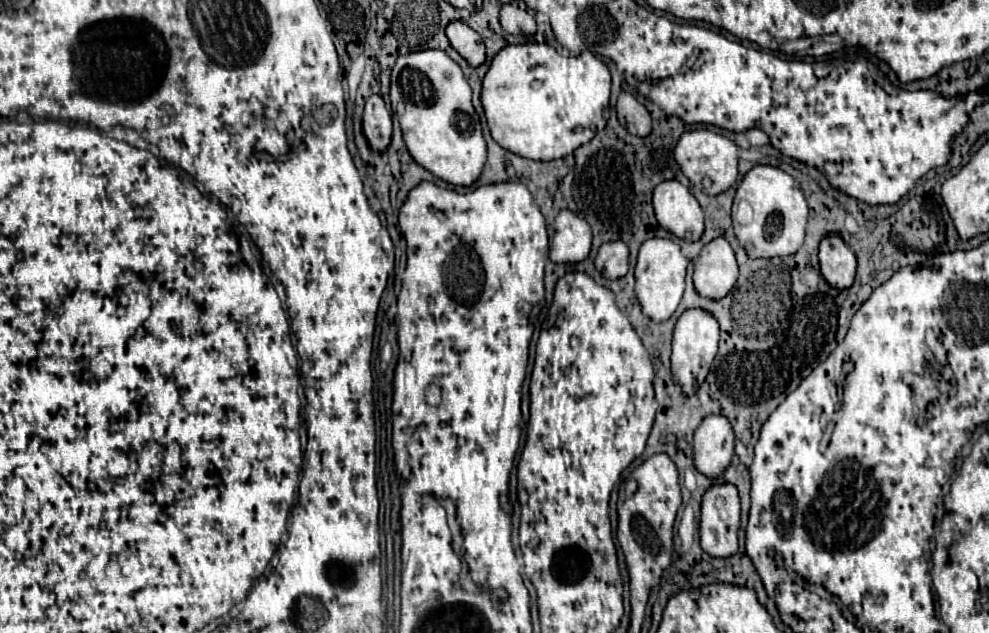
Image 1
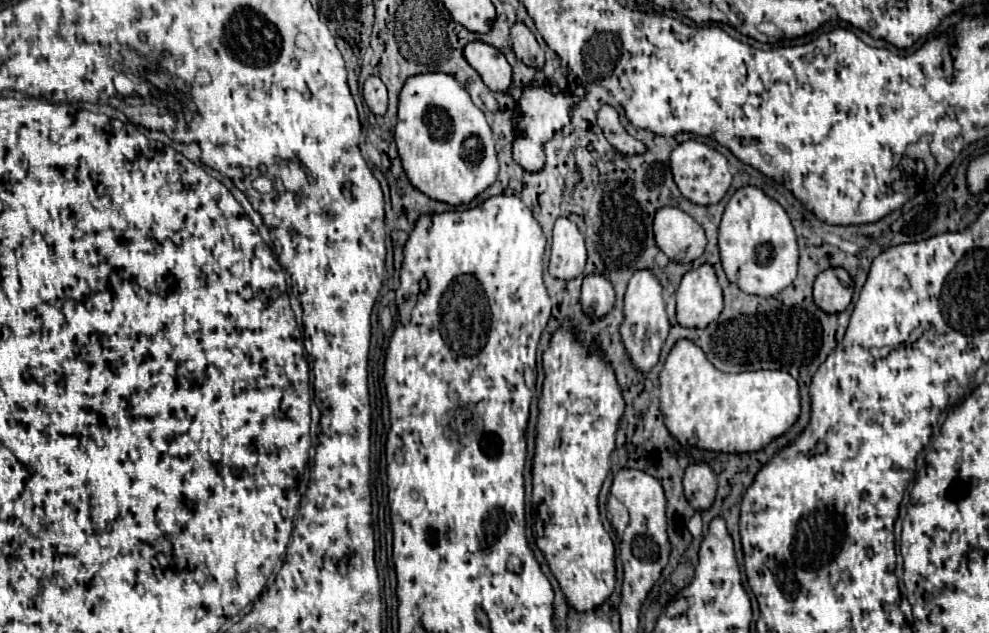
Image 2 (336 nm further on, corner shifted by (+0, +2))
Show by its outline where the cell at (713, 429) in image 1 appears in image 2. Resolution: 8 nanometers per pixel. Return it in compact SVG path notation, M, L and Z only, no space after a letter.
M698 462L686 468L684 472L684 494L686 500L696 510L706 510L712 506L716 496L718 482L714 478L714 470L706 466L706 462Z

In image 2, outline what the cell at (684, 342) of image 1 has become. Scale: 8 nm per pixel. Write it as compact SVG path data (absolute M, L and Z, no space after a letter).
M682 338L670 350L660 372L660 410L664 414L666 428L682 446L698 446L716 452L756 452L796 422L800 414L798 382L782 370L722 374L708 362L700 346Z

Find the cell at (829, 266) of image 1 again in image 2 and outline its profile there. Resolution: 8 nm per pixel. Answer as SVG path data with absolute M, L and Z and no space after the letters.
M828 268L814 280L814 302L828 314L842 312L854 292L854 282L844 268Z

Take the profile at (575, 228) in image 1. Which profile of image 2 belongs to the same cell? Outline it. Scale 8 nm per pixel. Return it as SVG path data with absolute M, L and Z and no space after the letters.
M558 218L554 224L554 242L548 272L556 278L576 278L584 272L586 242L582 232L568 218Z

